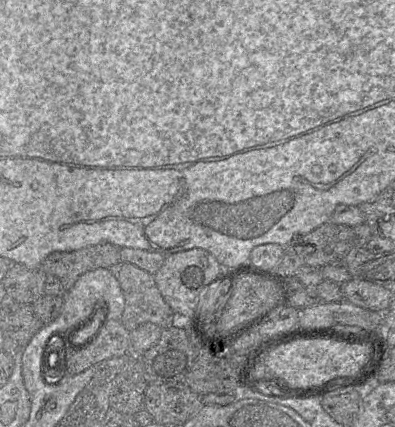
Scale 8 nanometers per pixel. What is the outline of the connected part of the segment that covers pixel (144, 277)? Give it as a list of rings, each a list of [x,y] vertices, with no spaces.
[[[123,261],[118,262],[109,269],[119,281],[123,291],[124,310],[120,321],[127,330],[132,331],[143,323],[154,323],[161,328],[166,328],[178,322],[176,314],[166,303],[156,285],[154,274]]]

